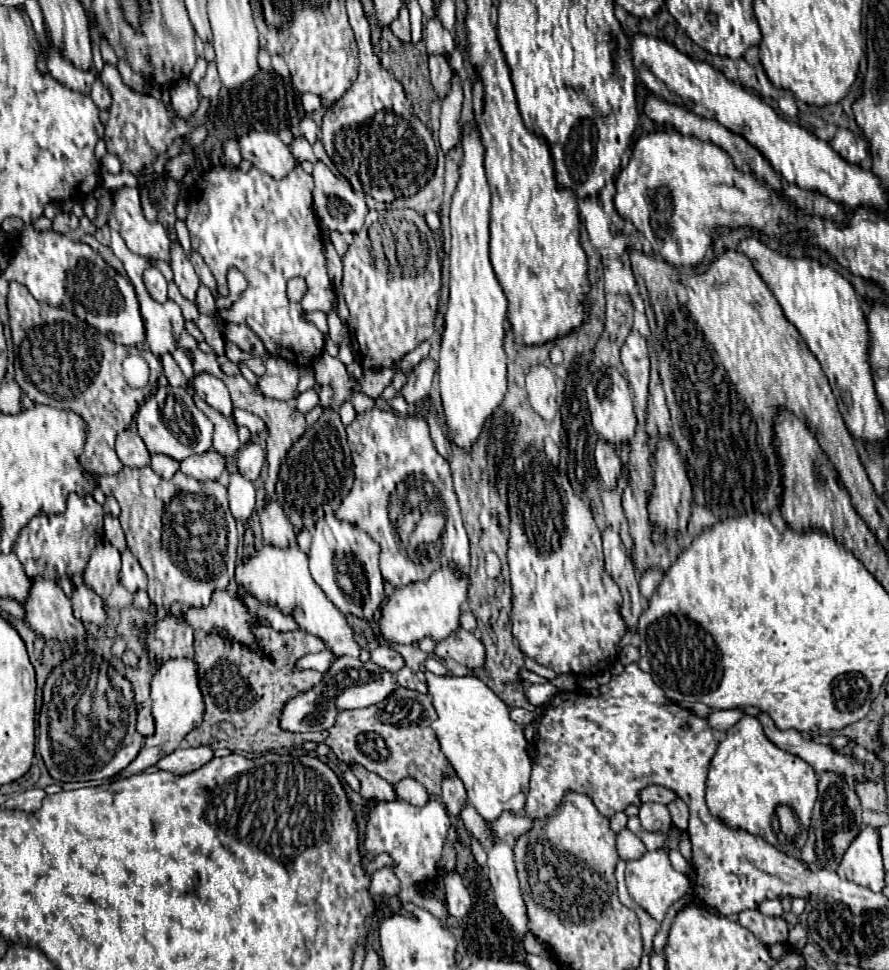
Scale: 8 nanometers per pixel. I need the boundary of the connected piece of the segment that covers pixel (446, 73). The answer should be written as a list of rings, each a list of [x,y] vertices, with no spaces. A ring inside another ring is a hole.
[[[429,54],[429,74],[431,74],[431,82],[437,90],[437,94],[441,98],[445,98],[445,94],[449,92],[451,68],[449,68],[447,60],[441,54]]]

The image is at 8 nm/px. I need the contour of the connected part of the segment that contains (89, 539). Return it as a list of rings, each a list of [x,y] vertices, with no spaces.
[[[69,494],[67,510],[63,514],[35,516],[17,536],[13,552],[23,564],[29,578],[43,576],[57,580],[59,576],[81,574],[91,550],[103,536],[103,506],[99,506],[91,496]]]

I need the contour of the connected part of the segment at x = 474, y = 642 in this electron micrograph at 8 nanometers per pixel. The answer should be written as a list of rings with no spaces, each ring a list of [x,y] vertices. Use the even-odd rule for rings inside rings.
[[[457,628],[455,634],[439,640],[435,646],[435,654],[443,660],[453,658],[455,662],[467,666],[469,670],[483,666],[485,660],[485,648],[479,642],[479,638],[475,638],[475,634],[463,628]]]

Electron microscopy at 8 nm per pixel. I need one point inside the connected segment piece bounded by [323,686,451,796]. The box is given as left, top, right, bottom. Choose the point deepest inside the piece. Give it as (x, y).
(394, 738)

